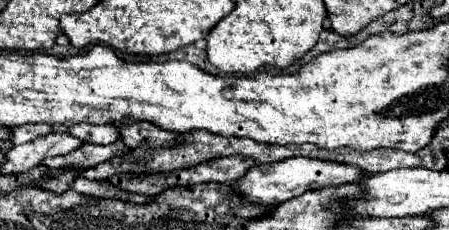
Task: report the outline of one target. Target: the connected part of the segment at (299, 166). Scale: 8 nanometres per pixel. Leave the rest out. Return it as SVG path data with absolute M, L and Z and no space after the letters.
M287 158L273 164L259 164L251 168L241 180L237 180L237 190L243 194L245 200L257 202L257 204L269 204L277 206L285 200L291 200L295 196L301 196L307 190L319 190L327 186L343 186L343 184L357 184L365 176L365 172L357 166L339 164L339 162L323 162L313 158Z

